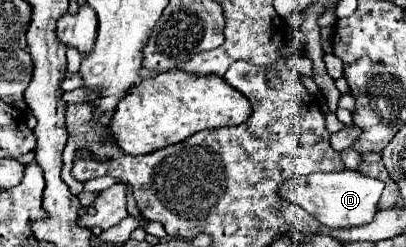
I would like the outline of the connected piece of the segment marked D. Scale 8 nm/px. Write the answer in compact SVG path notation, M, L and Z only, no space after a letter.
M335 171L335 173L313 173L305 177L291 177L279 187L279 197L299 205L311 217L315 217L321 225L331 229L357 227L369 223L377 213L377 201L383 193L385 183L379 179L371 179L361 175L359 171Z

